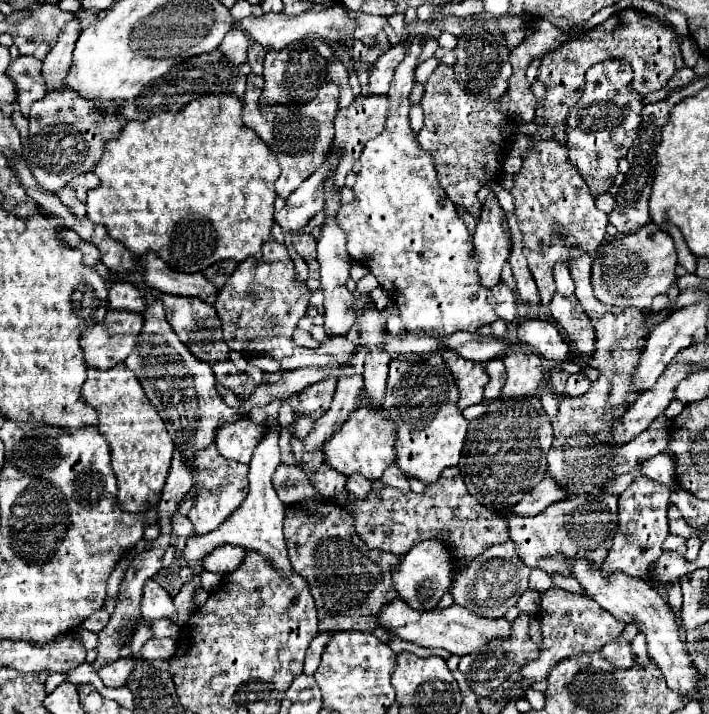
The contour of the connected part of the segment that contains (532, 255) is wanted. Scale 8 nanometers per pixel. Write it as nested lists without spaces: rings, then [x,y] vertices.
[[[553,139],[533,145],[529,155],[523,159],[519,173],[515,173],[511,195],[515,199],[519,229],[523,233],[523,253],[537,283],[541,303],[547,305],[556,291],[553,265],[557,261],[567,261],[573,247],[595,253],[605,239],[609,221],[607,215],[595,207],[595,197],[587,189],[579,171],[569,163],[567,147]]]

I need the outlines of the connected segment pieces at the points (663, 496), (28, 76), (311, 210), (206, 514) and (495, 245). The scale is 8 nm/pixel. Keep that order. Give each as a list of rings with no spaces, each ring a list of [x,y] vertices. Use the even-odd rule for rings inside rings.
[[[637,477],[621,495],[619,495],[619,531],[613,537],[613,545],[601,565],[603,577],[609,577],[615,571],[621,571],[627,577],[643,579],[647,583],[655,583],[649,577],[653,563],[663,553],[663,541],[669,535],[667,525],[667,509],[671,497],[671,485],[663,485],[651,481],[647,477]]]
[[[35,57],[13,59],[7,67],[7,77],[17,83],[17,103],[21,107],[23,117],[29,117],[29,109],[35,101],[43,99],[47,93],[45,79],[41,75],[43,61]]]
[[[327,161],[307,179],[291,197],[287,199],[287,207],[275,213],[275,223],[287,231],[303,229],[309,219],[313,219],[323,209],[323,179],[329,173]]]
[[[211,443],[207,449],[195,453],[193,461],[193,489],[195,489],[195,503],[189,511],[189,521],[195,525],[195,535],[205,535],[215,531],[247,497],[247,465],[235,463],[219,455],[217,445]]]
[[[487,195],[479,225],[473,233],[475,257],[479,261],[479,277],[483,287],[495,287],[501,281],[501,267],[509,257],[511,239],[503,227],[505,211],[495,195]]]

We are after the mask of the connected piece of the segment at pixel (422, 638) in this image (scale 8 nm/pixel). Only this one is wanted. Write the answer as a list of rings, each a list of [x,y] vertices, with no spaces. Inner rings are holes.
[[[397,599],[395,603],[389,603],[381,609],[379,621],[391,635],[397,635],[405,641],[411,641],[415,645],[429,647],[429,649],[441,647],[441,649],[449,651],[451,655],[459,655],[459,657],[479,651],[483,645],[491,643],[493,639],[509,639],[513,633],[511,623],[507,619],[479,617],[475,613],[467,613],[467,609],[463,609],[459,605],[451,605],[441,611],[437,611],[437,609],[435,611],[415,611],[401,599]]]

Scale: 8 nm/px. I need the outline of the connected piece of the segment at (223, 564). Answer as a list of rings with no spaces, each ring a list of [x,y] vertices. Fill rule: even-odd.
[[[221,545],[221,547],[213,549],[209,555],[205,555],[201,559],[201,565],[203,565],[203,569],[209,569],[213,573],[227,575],[227,573],[231,573],[231,569],[237,569],[241,565],[243,557],[245,557],[243,547]]]

